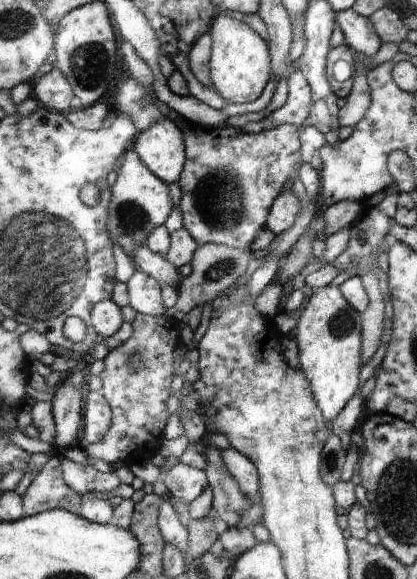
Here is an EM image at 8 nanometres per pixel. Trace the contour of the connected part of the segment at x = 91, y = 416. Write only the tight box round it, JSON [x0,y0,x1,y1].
[84,391,114,445]

